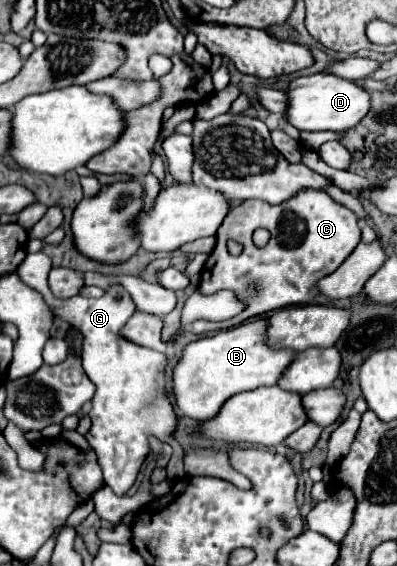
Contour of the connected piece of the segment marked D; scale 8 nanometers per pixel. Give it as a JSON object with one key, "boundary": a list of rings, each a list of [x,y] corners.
{"boundary":[[[327,72],[295,76],[287,84],[285,92],[287,92],[287,110],[283,116],[297,130],[345,132],[357,126],[359,120],[369,112],[369,94],[361,86]]]}

